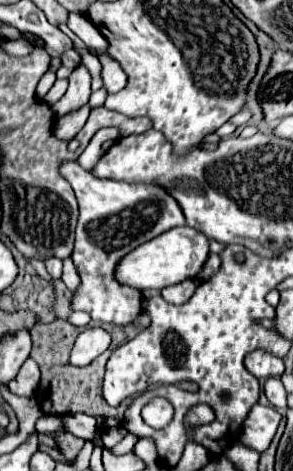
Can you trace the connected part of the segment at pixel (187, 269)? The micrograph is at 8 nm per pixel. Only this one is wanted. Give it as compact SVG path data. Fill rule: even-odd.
M178 226L172 228L170 232L164 232L162 236L156 236L156 240L140 244L124 258L120 258L120 262L114 268L114 278L118 280L118 284L136 290L148 290L148 288L160 290L178 284L186 278L194 278L200 272L206 256L208 256L208 238L190 226Z

